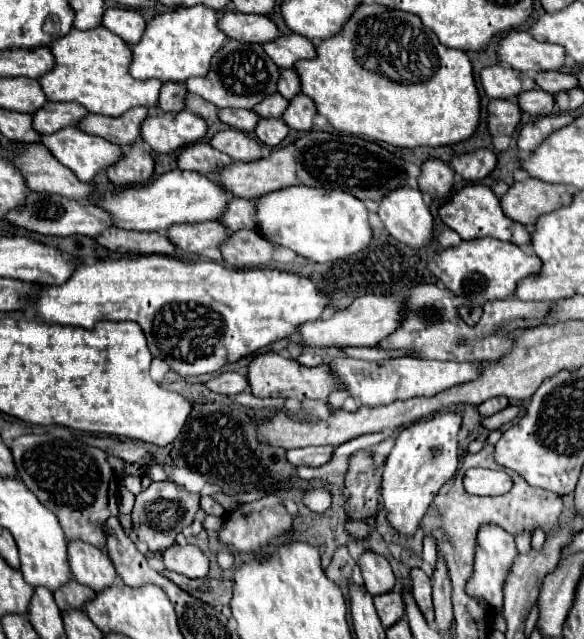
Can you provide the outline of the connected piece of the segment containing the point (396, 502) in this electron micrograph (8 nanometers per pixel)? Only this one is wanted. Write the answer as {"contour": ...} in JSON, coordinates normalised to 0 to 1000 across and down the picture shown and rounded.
{"contour":[[[781,643],[750,646],[692,668],[678,684],[654,746],[654,781],[671,825],[692,837],[709,837],[750,765],[777,746],[784,731],[784,671],[791,653]]]}

